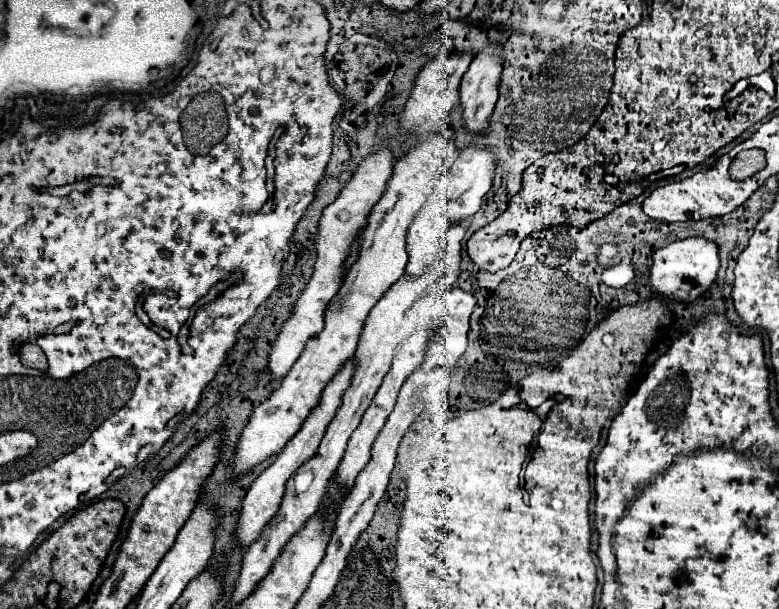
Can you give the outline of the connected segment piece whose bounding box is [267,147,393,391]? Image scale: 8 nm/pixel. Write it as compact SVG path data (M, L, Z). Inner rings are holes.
M381 147L379 151L367 155L357 165L351 179L343 185L339 197L323 209L321 219L319 219L319 231L317 231L317 237L315 237L317 239L315 241L317 261L315 261L315 267L313 267L313 275L305 283L299 299L293 303L291 317L283 323L283 327L281 327L281 331L279 331L275 343L273 343L273 349L269 353L269 359L267 359L269 361L267 371L271 373L271 391L275 391L281 385L281 381L285 379L289 369L299 359L305 343L311 337L315 337L317 333L321 333L325 309L327 309L329 301L337 295L337 289L343 283L343 261L347 257L349 245L357 237L359 229L365 227L367 215L373 209L373 205L381 199L385 185L387 185L387 179L391 177L391 169L393 169L393 153L389 151L389 147Z

